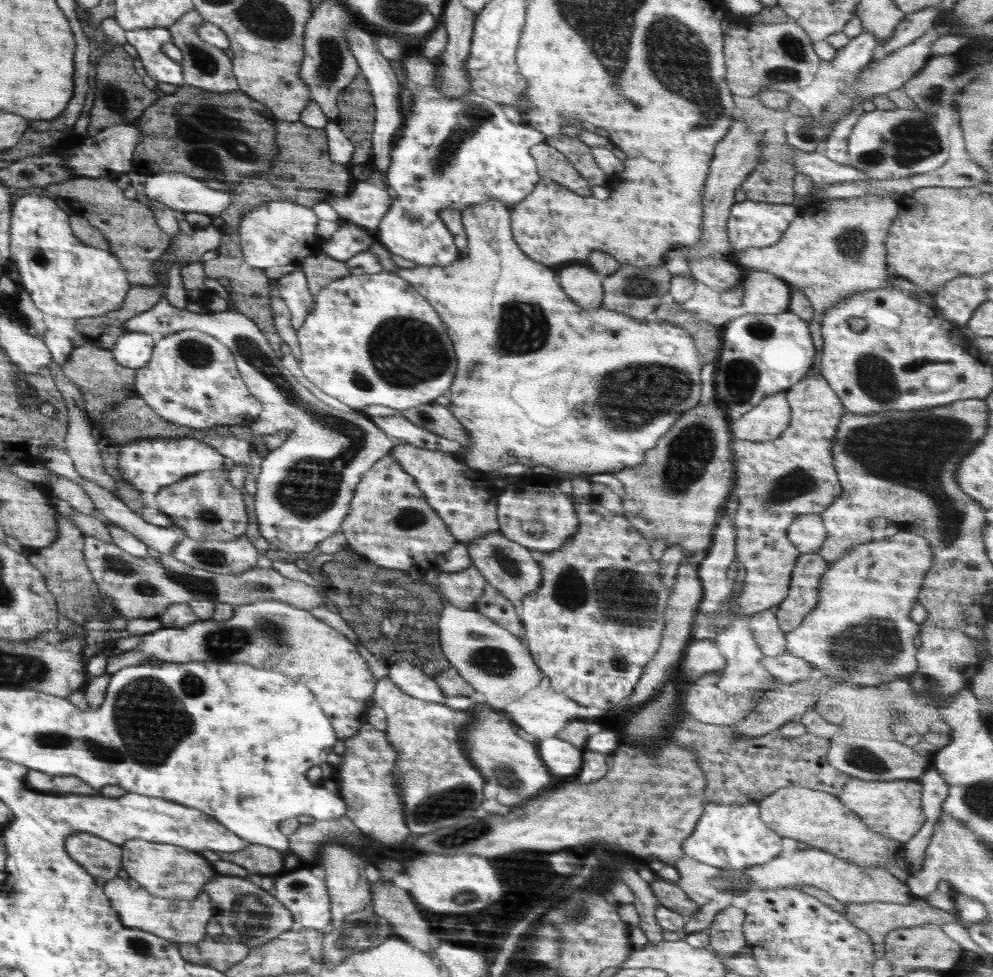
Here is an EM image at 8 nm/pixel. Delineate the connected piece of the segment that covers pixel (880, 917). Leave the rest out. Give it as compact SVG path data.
M916 898L908 904L885 903L874 901L870 904L848 904L844 903L844 918L850 920L861 931L866 932L872 942L873 954L881 958L885 954L885 938L888 932L896 928L914 928L922 924L934 923L944 926L948 922L955 922L955 916L951 916L946 910L929 906L924 898Z

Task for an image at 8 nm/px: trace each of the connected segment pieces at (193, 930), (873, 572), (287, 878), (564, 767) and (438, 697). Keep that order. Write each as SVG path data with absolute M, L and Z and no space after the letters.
M116 877L107 881L101 890L109 899L112 909L120 916L120 921L130 928L138 928L155 933L156 936L174 944L198 945L207 940L206 926L211 921L212 908L208 894L200 892L193 900L167 900L152 895L138 881Z
M899 531L898 534L878 540L878 542L871 540L867 544L858 544L850 547L844 555L840 555L840 559L828 563L828 569L820 577L820 601L804 617L804 621L800 625L786 633L786 651L802 660L806 660L806 662L812 664L814 669L822 670L824 677L836 680L838 683L849 681L852 684L862 686L880 686L888 685L894 680L906 681L910 679L913 676L912 674L916 672L916 668L918 668L916 654L918 654L919 648L919 632L922 629L922 624L918 624L918 622L914 622L910 618L910 611L918 602L918 592L920 592L920 587L922 587L922 579L924 579L924 573L932 567L932 559L934 559L934 554L932 554L932 548L928 547L928 542L923 537L915 536L906 531Z
M310 868L306 870L292 870L284 876L278 876L274 880L274 892L270 892L271 896L283 905L293 917L296 927L302 929L316 929L326 931L331 926L331 901L327 892L325 882L313 876Z
M546 738L538 742L537 751L552 776L570 776L582 768L584 748L576 747L561 738Z
M400 661L389 666L389 680L414 698L444 704L446 697L433 678L415 664Z

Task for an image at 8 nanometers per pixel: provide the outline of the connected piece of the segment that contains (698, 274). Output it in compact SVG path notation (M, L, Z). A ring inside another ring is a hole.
M690 258L691 276L716 291L732 290L743 280L743 272L738 265L718 258Z

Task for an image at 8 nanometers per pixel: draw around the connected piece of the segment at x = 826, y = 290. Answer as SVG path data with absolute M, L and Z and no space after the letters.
M867 195L847 200L836 200L823 204L818 215L803 216L798 214L784 231L778 243L769 247L752 247L738 253L738 262L748 269L768 272L786 281L790 288L798 288L804 291L814 310L814 316L810 321L810 330L813 334L814 346L821 344L820 326L822 316L828 308L836 306L840 300L858 294L858 292L870 292L872 288L884 288L890 280L890 267L886 262L885 240L888 236L888 228L898 215L898 202L891 198L881 198L878 195Z

